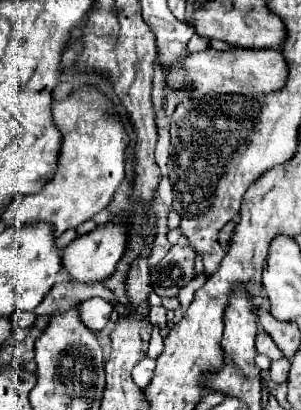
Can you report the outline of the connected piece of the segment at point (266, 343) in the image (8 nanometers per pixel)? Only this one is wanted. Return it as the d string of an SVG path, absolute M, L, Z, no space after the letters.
M260 331L260 333L256 335L256 349L258 349L258 353L262 353L262 355L266 355L266 357L270 357L270 359L280 359L280 357L284 357L282 351L276 347L276 343L268 337L266 331Z

